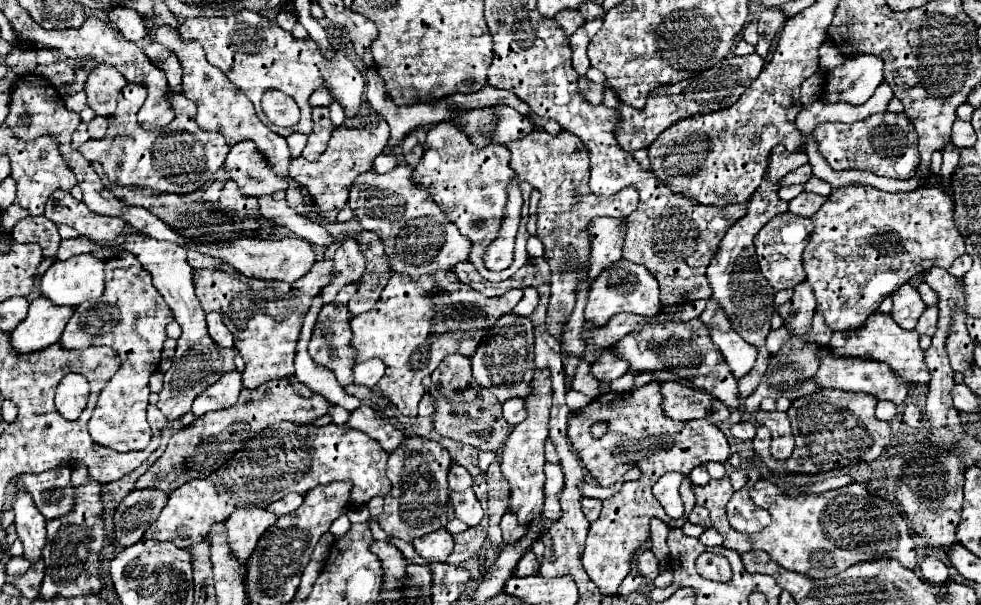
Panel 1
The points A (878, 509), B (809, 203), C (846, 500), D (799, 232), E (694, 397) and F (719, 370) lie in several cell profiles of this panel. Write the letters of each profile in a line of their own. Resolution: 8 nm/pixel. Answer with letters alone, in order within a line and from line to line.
A C
B
D
E
F

